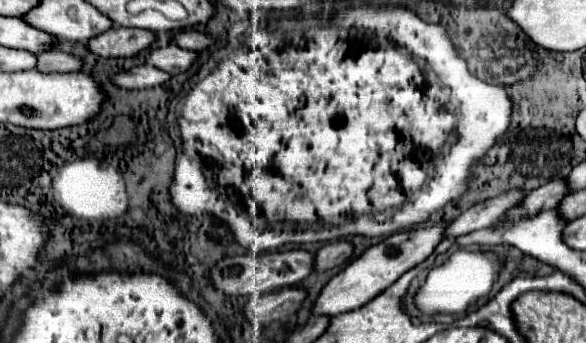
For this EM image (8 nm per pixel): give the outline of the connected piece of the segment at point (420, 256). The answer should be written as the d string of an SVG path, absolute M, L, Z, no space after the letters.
M437 223L433 227L421 227L413 231L401 231L395 235L389 235L381 243L369 247L361 257L351 261L341 273L337 273L317 295L313 303L313 313L315 315L327 315L327 317L337 317L339 313L353 311L357 307L363 307L367 301L377 297L383 289L387 289L395 279L399 279L403 273L425 261L437 243L443 239L443 231L449 223Z

